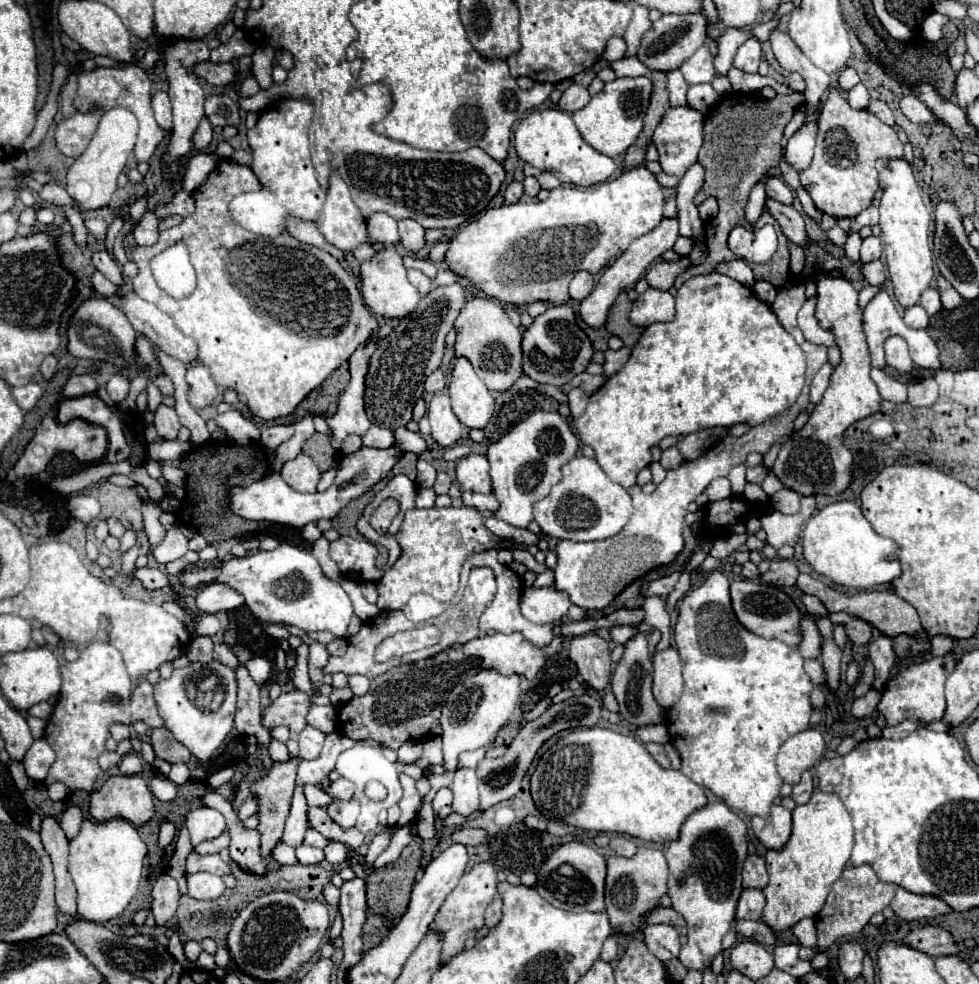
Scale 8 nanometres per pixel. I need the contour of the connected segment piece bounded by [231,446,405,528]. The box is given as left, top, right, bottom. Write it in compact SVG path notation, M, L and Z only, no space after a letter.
M391 446L385 450L361 448L353 454L345 454L345 456L341 456L339 472L335 476L333 486L329 486L329 490L317 492L317 494L301 494L301 492L293 490L289 484L283 482L281 474L275 472L247 488L231 490L231 510L247 520L267 520L267 522L287 524L287 526L295 526L295 528L301 528L309 522L317 522L321 518L335 518L351 500L373 490L373 486L379 484L391 472L391 468L403 458L403 454L405 452L397 446Z

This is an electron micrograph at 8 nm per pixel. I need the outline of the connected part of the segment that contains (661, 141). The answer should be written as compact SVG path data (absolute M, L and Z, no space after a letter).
M673 106L667 110L653 134L653 144L659 150L659 164L663 172L681 178L691 168L691 164L697 162L697 152L703 142L703 120L705 116L701 112L691 110L687 106Z

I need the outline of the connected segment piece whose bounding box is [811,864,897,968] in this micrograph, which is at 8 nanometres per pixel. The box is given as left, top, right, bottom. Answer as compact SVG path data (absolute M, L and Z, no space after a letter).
M869 864L863 866L855 866L855 868L847 868L843 870L841 878L833 884L825 906L821 908L821 912L815 918L815 926L817 926L817 956L811 960L811 964L815 968L823 968L827 966L827 958L823 954L825 948L829 948L837 938L841 936L849 936L849 934L857 934L863 930L863 926L869 922L869 918L877 912L881 912L885 906L889 906L891 898L895 896L897 884L889 884L877 878L877 874L873 872L873 868Z

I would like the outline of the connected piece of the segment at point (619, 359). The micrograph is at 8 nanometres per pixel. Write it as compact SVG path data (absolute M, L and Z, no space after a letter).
M621 348L621 350L617 350L617 352L607 350L607 352L605 352L605 366L603 366L605 376L615 374L615 372L629 360L629 354L631 354L629 348Z

